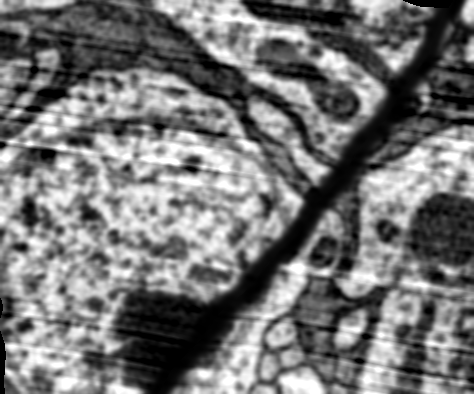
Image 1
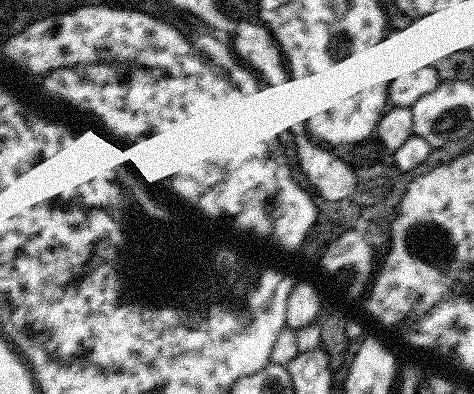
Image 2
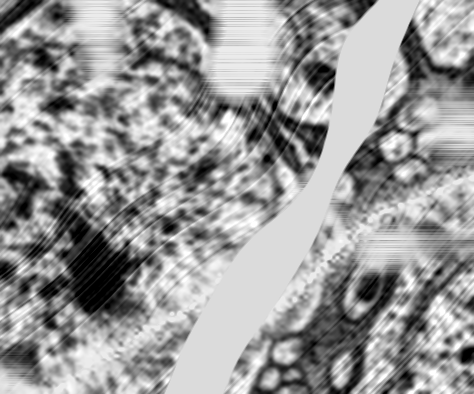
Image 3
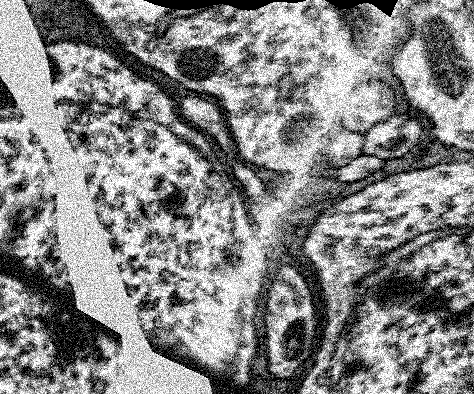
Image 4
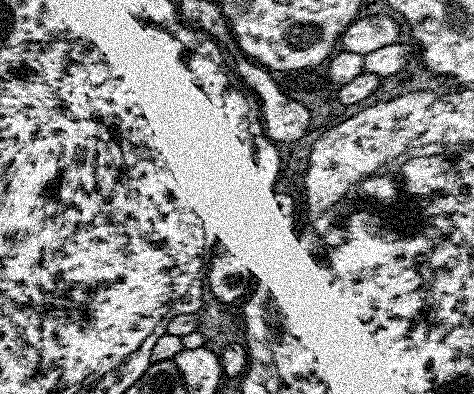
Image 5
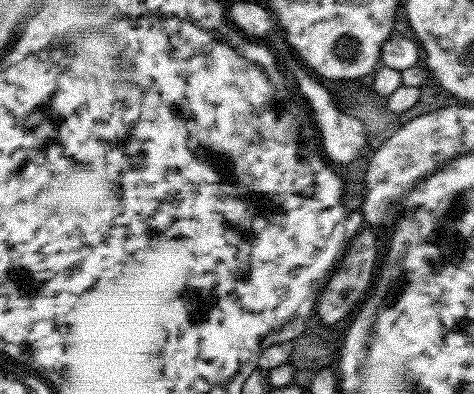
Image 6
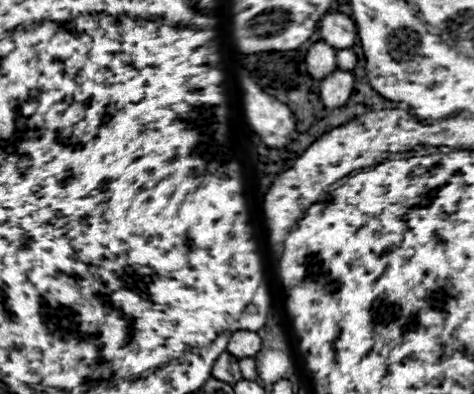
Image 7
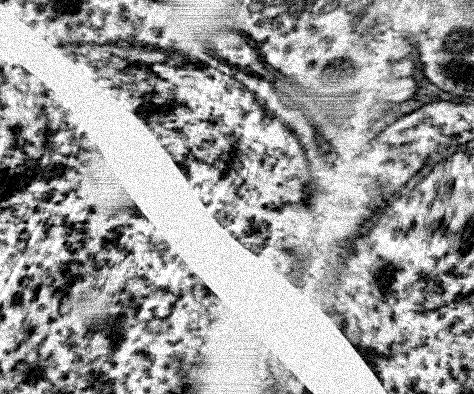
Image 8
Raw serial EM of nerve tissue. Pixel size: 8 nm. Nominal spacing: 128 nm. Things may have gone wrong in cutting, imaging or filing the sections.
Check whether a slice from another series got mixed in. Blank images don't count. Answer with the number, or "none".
none

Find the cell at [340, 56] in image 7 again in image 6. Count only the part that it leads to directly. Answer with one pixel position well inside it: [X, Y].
[416, 77]

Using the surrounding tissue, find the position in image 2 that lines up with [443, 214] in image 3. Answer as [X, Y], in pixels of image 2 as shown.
[441, 214]

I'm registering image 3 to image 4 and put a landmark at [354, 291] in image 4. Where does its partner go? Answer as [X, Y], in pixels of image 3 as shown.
[415, 269]

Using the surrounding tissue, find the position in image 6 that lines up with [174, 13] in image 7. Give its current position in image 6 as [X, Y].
[201, 13]

